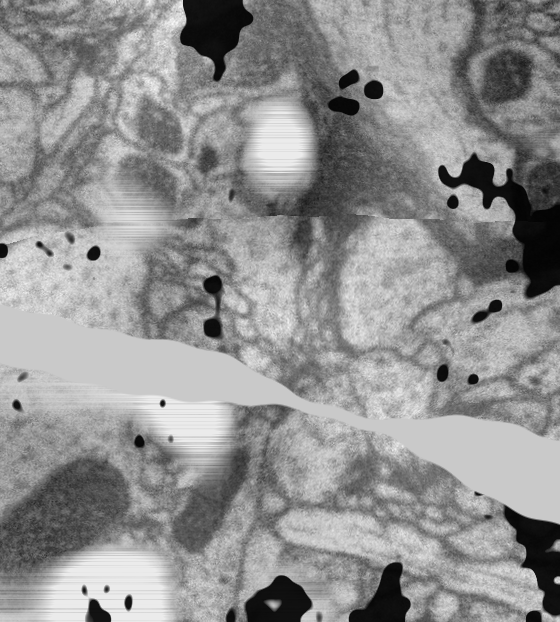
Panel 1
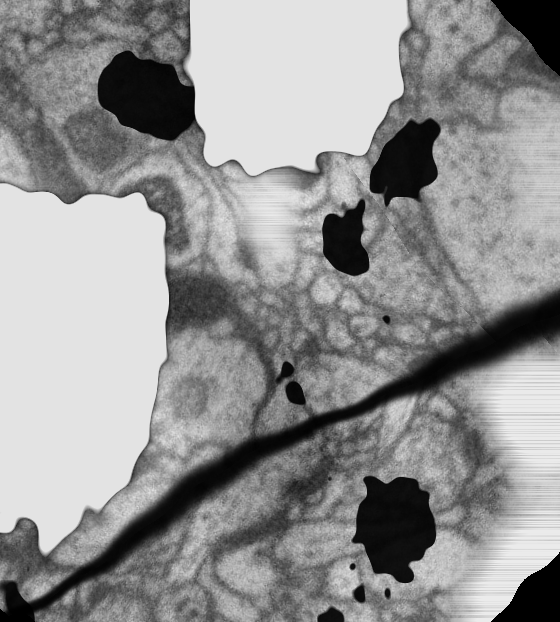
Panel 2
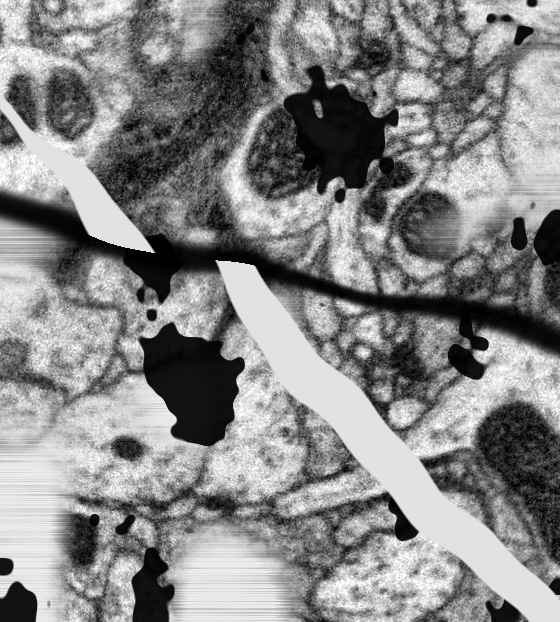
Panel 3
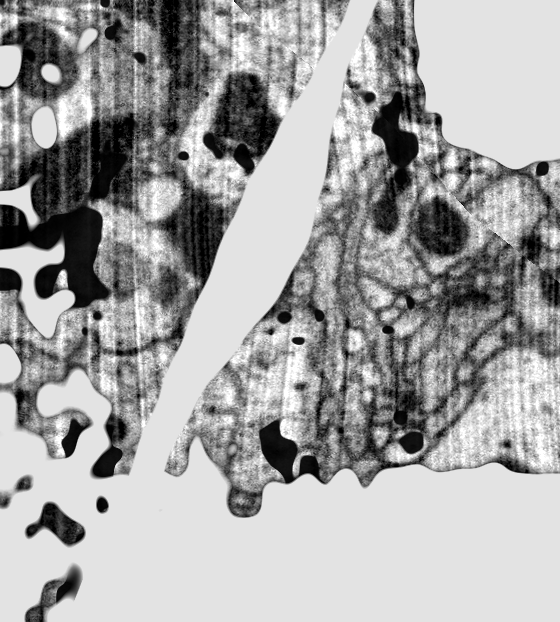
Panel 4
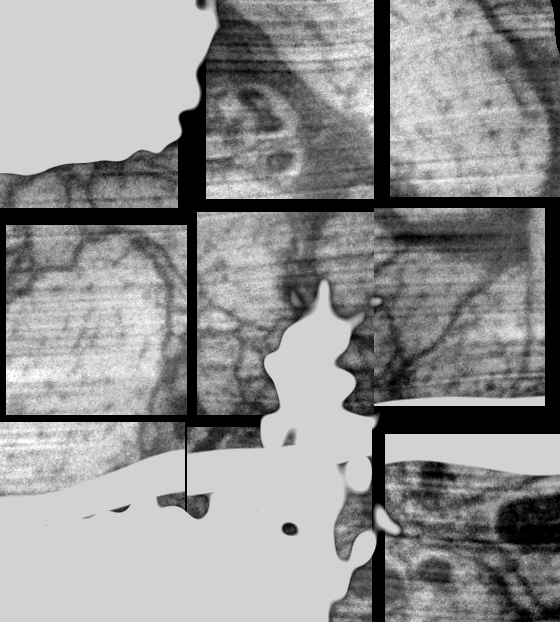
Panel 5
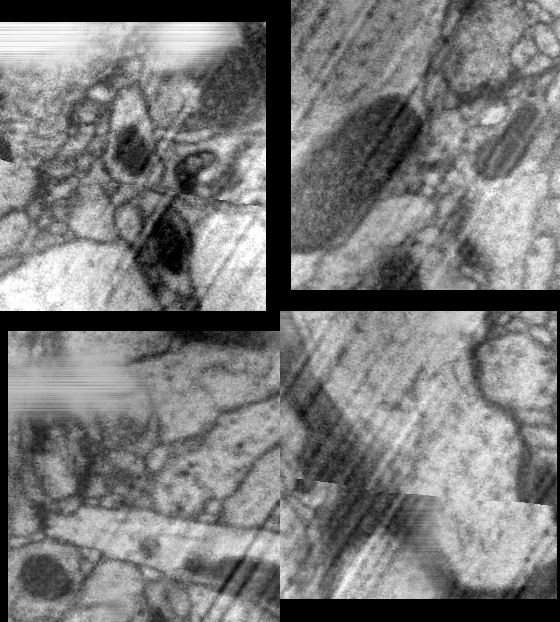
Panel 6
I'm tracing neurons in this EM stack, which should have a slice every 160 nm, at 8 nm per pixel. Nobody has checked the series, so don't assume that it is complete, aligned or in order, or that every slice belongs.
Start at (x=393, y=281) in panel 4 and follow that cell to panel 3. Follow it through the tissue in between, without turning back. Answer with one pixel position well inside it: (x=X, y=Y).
(x=397, y=178)

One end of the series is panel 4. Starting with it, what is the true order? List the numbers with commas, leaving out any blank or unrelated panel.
4, 3, 2, 1, 6, 5

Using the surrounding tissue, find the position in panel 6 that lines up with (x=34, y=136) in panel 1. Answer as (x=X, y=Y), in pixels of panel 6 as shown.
(x=46, y=182)

